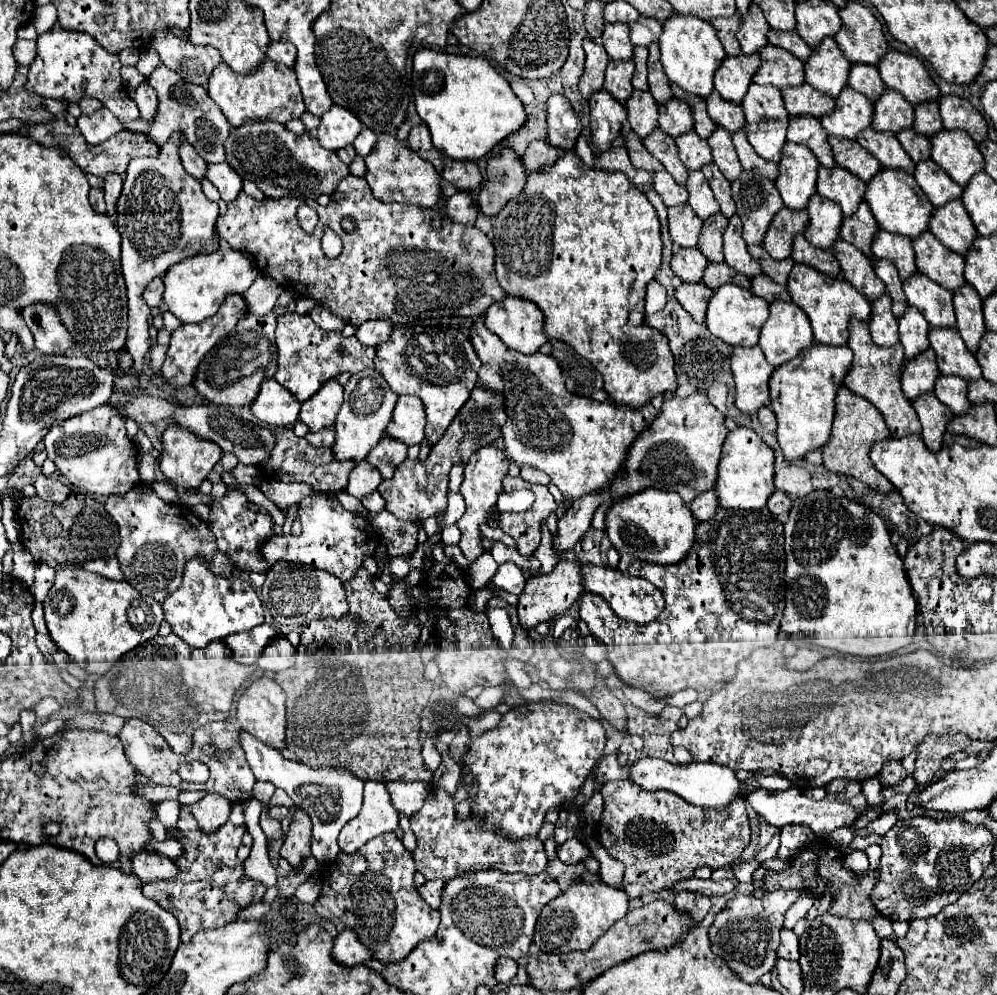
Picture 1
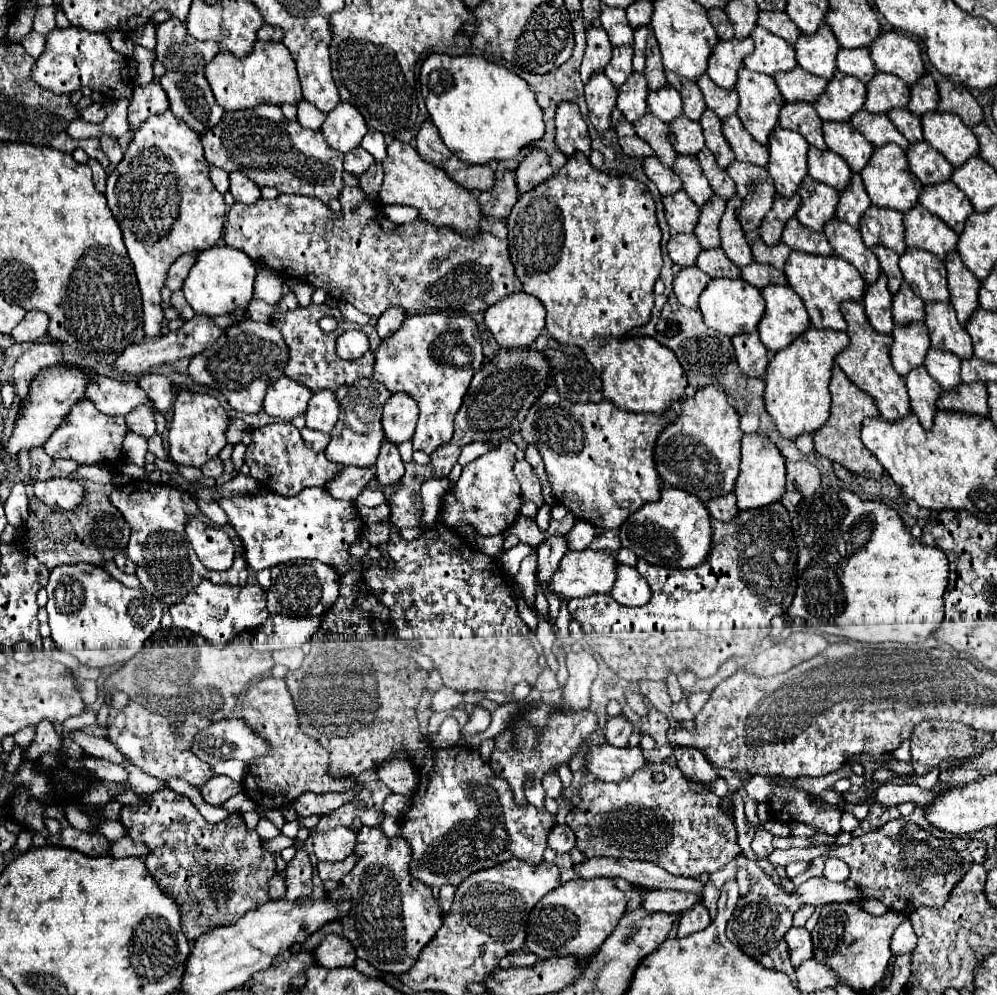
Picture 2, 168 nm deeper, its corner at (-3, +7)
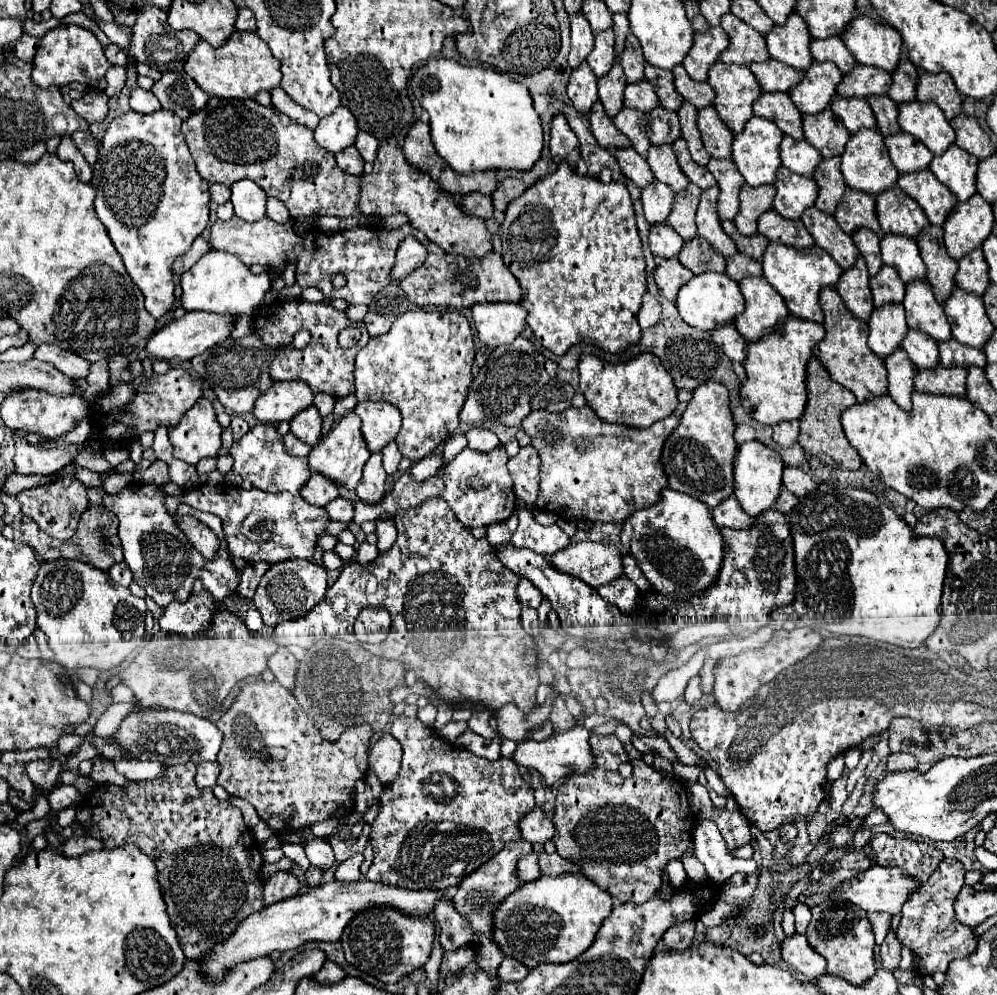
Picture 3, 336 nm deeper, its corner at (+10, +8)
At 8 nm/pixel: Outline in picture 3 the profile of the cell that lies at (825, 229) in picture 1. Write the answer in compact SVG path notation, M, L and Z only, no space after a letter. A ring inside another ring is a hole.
M780 167L774 185L778 191L774 199L774 211L778 211L782 217L800 219L808 207L814 207L818 197L818 185L814 179Z

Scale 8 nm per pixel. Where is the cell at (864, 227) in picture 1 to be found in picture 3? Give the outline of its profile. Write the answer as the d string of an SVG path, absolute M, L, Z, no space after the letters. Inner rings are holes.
M832 157L832 159L824 159L818 169L814 171L814 181L818 183L818 199L816 199L816 207L824 213L834 215L838 201L842 199L844 191L846 191L846 183L844 177L840 173L840 157Z

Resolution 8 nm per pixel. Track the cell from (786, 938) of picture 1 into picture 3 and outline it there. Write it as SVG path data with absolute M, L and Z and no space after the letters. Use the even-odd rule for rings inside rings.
M794 933L792 937L786 937L780 943L780 949L782 949L782 959L802 975L816 977L826 973L826 959L814 953L814 949L810 949L806 935Z

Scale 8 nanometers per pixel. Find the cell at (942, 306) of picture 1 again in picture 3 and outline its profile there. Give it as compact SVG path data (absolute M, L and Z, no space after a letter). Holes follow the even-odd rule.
M884 235L880 241L880 249L884 265L894 267L906 285L916 279L926 279L926 265L920 257L920 249L916 241L910 241L910 237Z

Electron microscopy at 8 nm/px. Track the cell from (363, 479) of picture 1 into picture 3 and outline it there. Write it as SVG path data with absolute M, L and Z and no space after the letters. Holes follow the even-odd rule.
M312 473L310 481L300 489L300 495L314 507L326 507L340 495L340 485L328 477L322 477L320 473Z

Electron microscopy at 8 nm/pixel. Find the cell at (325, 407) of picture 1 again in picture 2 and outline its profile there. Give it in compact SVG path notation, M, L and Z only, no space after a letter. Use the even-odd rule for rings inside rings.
M329 390L315 392L313 398L309 400L309 408L305 412L307 426L311 430L329 434L333 430L337 418L339 418L339 402L337 402L335 394Z

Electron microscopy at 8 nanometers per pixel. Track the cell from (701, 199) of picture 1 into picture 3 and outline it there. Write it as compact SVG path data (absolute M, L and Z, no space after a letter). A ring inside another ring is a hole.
M652 145L648 151L648 163L654 171L654 177L666 183L674 193L682 193L690 185L690 179L678 167L672 145Z

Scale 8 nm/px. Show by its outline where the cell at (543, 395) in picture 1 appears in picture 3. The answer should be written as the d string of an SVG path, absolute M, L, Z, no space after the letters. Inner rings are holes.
M588 405L581 408L571 406L562 413L548 413L542 409L532 411L520 427L530 437L530 445L538 451L540 457L540 491L536 507L542 511L552 511L558 517L576 523L622 523L630 513L652 505L652 501L658 501L660 489L666 487L666 477L660 463L660 449L662 441L672 433L674 425L678 425L676 415L664 417L646 429L606 423Z

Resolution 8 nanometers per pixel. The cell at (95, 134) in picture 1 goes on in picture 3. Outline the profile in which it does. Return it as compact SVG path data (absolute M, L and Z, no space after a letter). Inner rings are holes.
M88 93L78 101L72 101L72 109L88 123L100 123L108 113L108 95Z

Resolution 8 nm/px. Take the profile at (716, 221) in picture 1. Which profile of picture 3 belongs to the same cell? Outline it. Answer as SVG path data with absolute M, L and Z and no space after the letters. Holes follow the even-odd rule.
M690 183L686 191L678 193L674 199L674 209L668 217L668 225L676 229L676 233L684 239L690 241L694 237L698 237L696 233L696 209L698 209L698 201L700 201L700 193L702 189L698 189L698 185Z

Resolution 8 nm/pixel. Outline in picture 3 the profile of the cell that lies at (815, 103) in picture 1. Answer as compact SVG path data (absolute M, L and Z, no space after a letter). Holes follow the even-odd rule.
M776 59L750 65L750 71L758 79L762 91L768 91L768 93L774 93L774 91L788 93L792 87L796 87L802 81L800 71L796 71L784 63L778 63Z

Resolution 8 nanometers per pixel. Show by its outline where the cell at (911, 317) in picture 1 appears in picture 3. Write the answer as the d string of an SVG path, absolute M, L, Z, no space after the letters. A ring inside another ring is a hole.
M884 265L876 277L870 279L870 289L874 295L874 305L884 307L890 303L902 303L904 301L904 283L900 281L898 273Z

